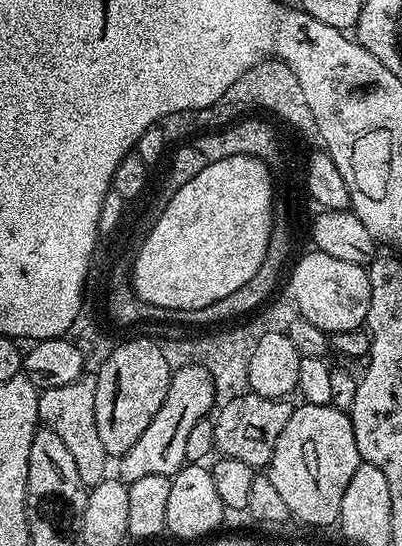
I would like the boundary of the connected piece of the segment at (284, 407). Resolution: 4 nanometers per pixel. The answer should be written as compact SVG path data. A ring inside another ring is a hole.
M246 393L233 400L224 402L218 408L215 420L215 451L220 456L237 461L245 461L245 465L256 469L266 468L273 457L273 449L277 445L277 437L281 437L281 429L289 422L293 410L287 399L270 399L260 395Z

